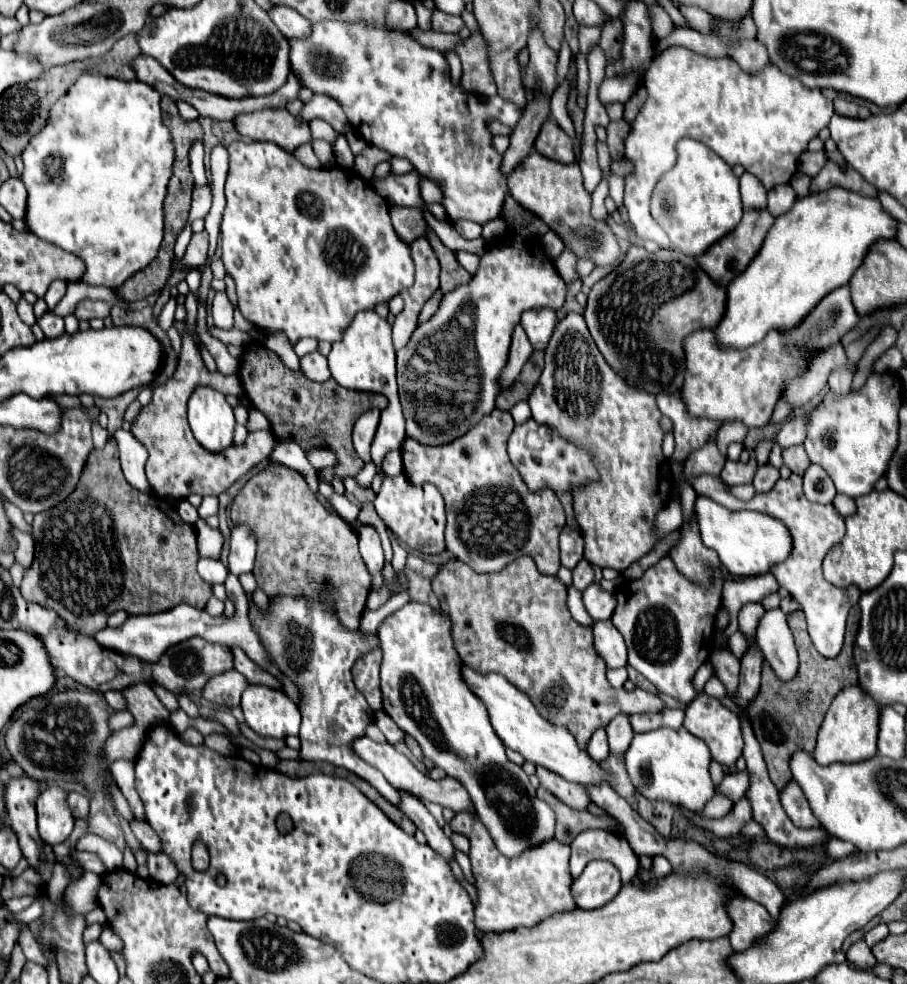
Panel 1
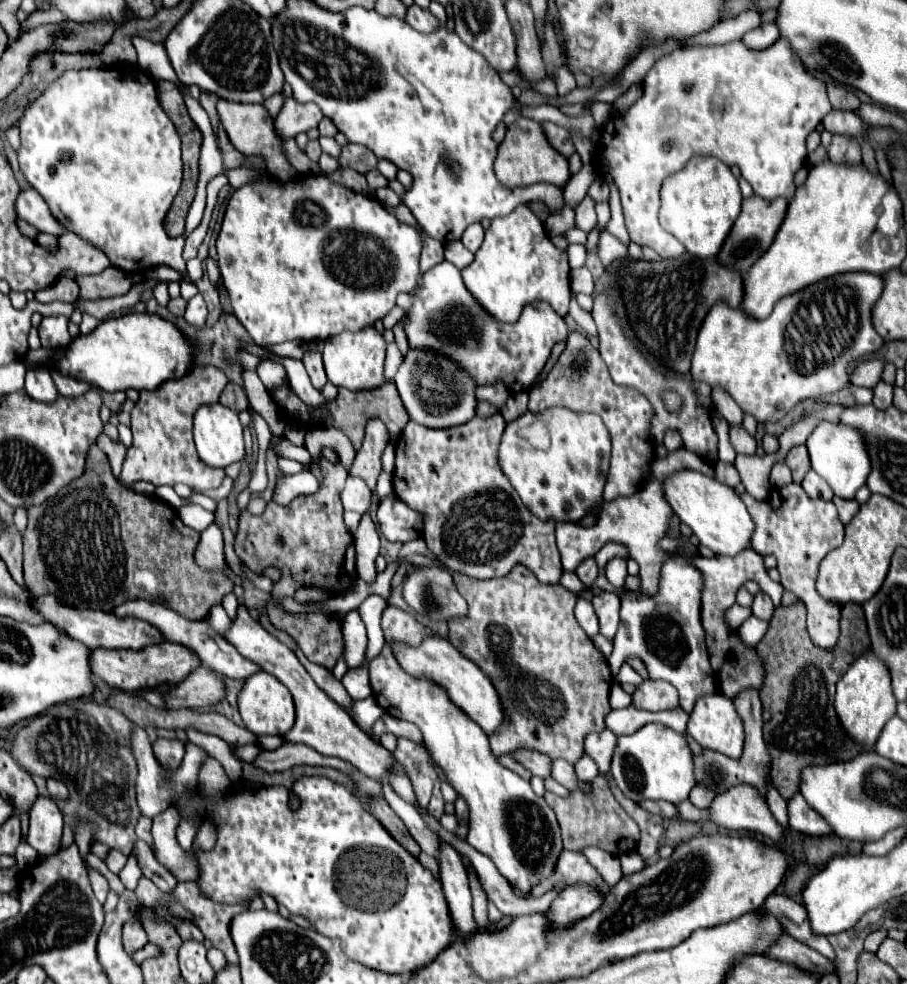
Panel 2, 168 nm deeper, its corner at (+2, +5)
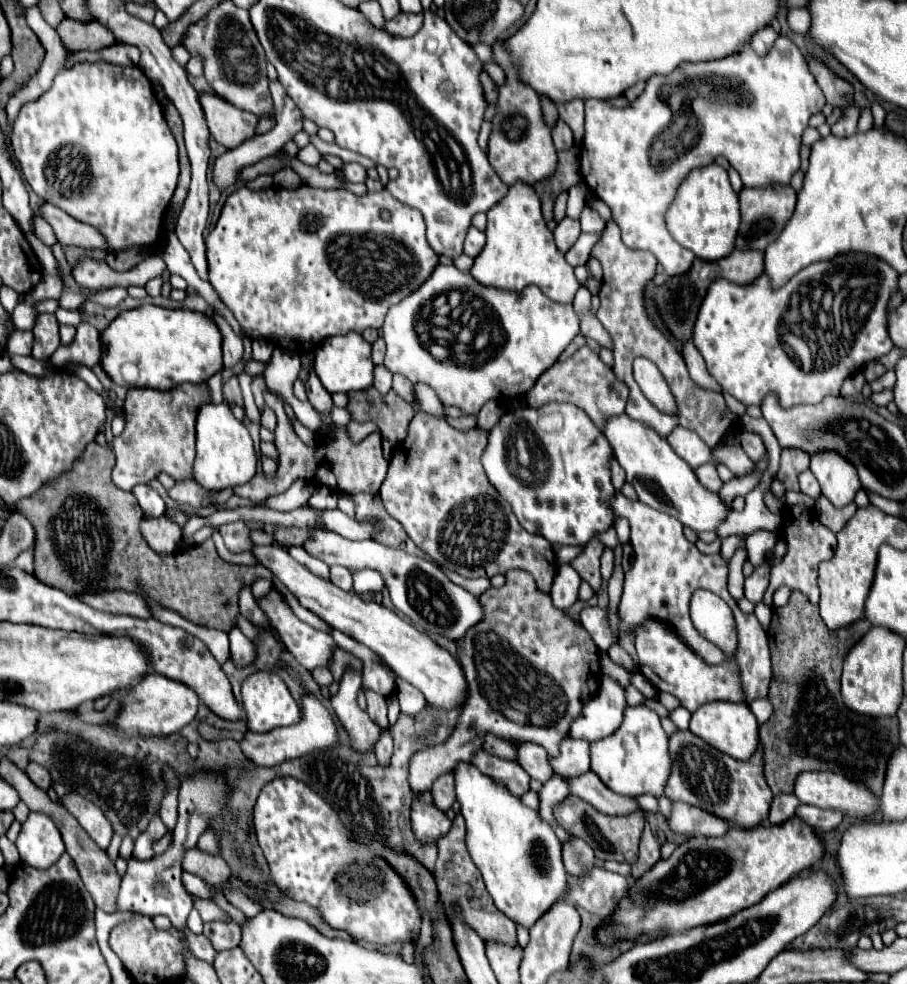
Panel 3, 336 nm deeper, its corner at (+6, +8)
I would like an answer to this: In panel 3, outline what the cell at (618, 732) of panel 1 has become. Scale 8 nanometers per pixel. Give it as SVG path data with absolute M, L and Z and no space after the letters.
M565 738L561 742L561 756L551 758L553 770L565 776L579 776L591 770L591 754L589 754L589 742L587 740L573 740Z

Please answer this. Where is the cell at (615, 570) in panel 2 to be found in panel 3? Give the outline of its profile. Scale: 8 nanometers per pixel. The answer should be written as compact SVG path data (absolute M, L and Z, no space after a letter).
M617 518L614 522L614 528L616 530L619 542L621 545L628 543L630 535L630 525L627 519Z

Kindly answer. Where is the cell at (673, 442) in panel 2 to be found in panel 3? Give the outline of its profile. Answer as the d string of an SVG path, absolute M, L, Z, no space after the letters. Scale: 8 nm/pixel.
M677 426L667 436L667 442L693 468L699 468L701 464L707 464L707 462L713 460L713 450L695 432L691 432L691 430L683 428L683 426Z

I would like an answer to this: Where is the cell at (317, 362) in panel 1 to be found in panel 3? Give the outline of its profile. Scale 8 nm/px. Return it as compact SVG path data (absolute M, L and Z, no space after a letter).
M311 368L309 370L309 376L307 376L307 396L309 396L309 402L315 406L315 410L319 410L321 414L323 414L323 428L327 426L327 424L331 424L331 418L329 418L329 410L331 410L331 406L333 406L333 402L331 402L331 394L323 388L323 384L321 384L321 380L317 378L317 374L315 374L315 370Z

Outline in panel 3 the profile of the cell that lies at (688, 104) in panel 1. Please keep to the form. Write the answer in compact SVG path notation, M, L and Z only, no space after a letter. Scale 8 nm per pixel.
M779 36L773 44L773 48L765 54L765 56L759 56L755 54L749 46L743 46L739 52L735 54L729 54L721 60L711 60L711 62L687 62L687 64L681 64L677 70L673 70L671 74L665 74L665 76L651 76L647 80L647 86L643 90L643 94L631 102L629 106L625 108L613 108L609 106L607 102L599 102L599 100L585 100L585 138L583 138L583 150L581 150L581 176L583 180L587 182L587 186L595 192L597 198L605 200L605 204L611 208L611 214L613 214L613 220L619 224L621 228L621 236L623 236L623 242L633 248L633 250L647 250L651 252L657 262L663 264L665 272L669 276L675 276L675 274L681 274L681 272L687 272L689 264L693 262L693 252L683 248L679 242L673 240L673 236L669 234L669 230L665 228L665 222L663 222L663 214L665 214L665 208L669 206L669 202L673 200L675 196L675 190L677 186L681 184L681 180L685 178L685 174L689 174L689 170L693 168L699 168L699 166L707 166L711 162L715 162L717 156L725 156L731 166L741 174L741 180L745 186L749 188L765 188L765 186L771 186L771 184L789 184L791 176L799 170L799 146L801 146L801 134L803 130L807 128L807 122L813 114L821 112L821 108L825 106L825 96L823 92L819 90L813 74L809 72L807 68L807 62L803 58L803 54L799 52L799 48L787 38L787 36Z

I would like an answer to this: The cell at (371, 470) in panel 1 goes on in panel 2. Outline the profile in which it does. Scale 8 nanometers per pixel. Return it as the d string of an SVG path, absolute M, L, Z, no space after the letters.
M349 475L341 493L341 501L345 511L357 511L359 515L363 515L371 505L371 491L367 489L363 479Z

